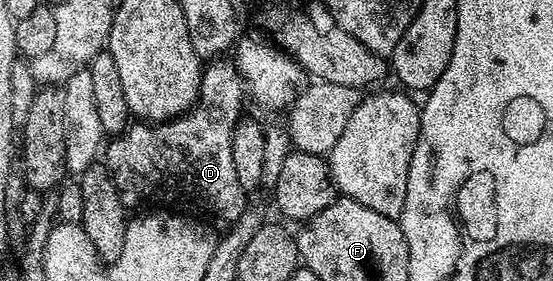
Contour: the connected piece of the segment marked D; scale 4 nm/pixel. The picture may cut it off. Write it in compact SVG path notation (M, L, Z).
M216 60L203 67L200 75L200 97L188 113L161 124L129 125L123 134L113 137L107 143L108 172L118 188L122 204L129 211L139 211L141 208L175 208L180 212L205 210L206 213L228 222L227 224L234 224L244 214L246 191L242 184L238 184L238 176L234 173L234 128L245 113L246 87L235 65L231 61L224 61L228 60Z

